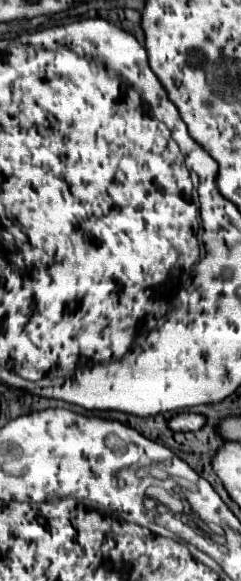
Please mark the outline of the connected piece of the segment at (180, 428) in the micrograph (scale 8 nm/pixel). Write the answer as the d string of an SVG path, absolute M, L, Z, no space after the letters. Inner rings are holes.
M182 412L178 416L174 416L168 426L174 432L196 432L202 430L206 426L206 416L202 414L192 414L192 412Z

